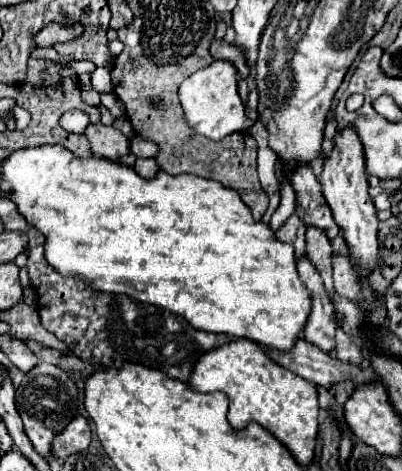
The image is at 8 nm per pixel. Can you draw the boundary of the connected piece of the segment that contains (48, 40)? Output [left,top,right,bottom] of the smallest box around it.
[34,23,84,47]

